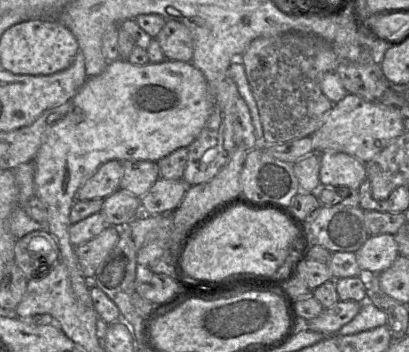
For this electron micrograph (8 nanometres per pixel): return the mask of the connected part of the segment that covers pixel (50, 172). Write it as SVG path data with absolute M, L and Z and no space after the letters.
M118 58L110 61L101 74L88 77L70 101L71 110L49 130L33 159L34 186L36 196L47 204L49 217L45 229L57 242L59 261L67 268L72 291L79 302L93 307L90 282L83 275L75 246L69 238L70 211L77 201L77 190L101 165L110 160L157 162L178 148L188 147L200 134L212 113L213 91L202 72L191 62L165 59L160 63L134 65Z

